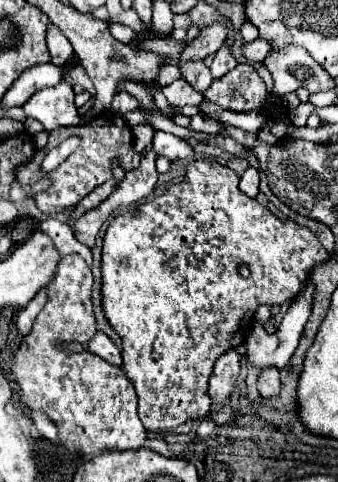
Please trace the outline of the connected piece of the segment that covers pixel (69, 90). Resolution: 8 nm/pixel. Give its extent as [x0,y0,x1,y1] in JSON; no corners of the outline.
[23,79,81,151]

